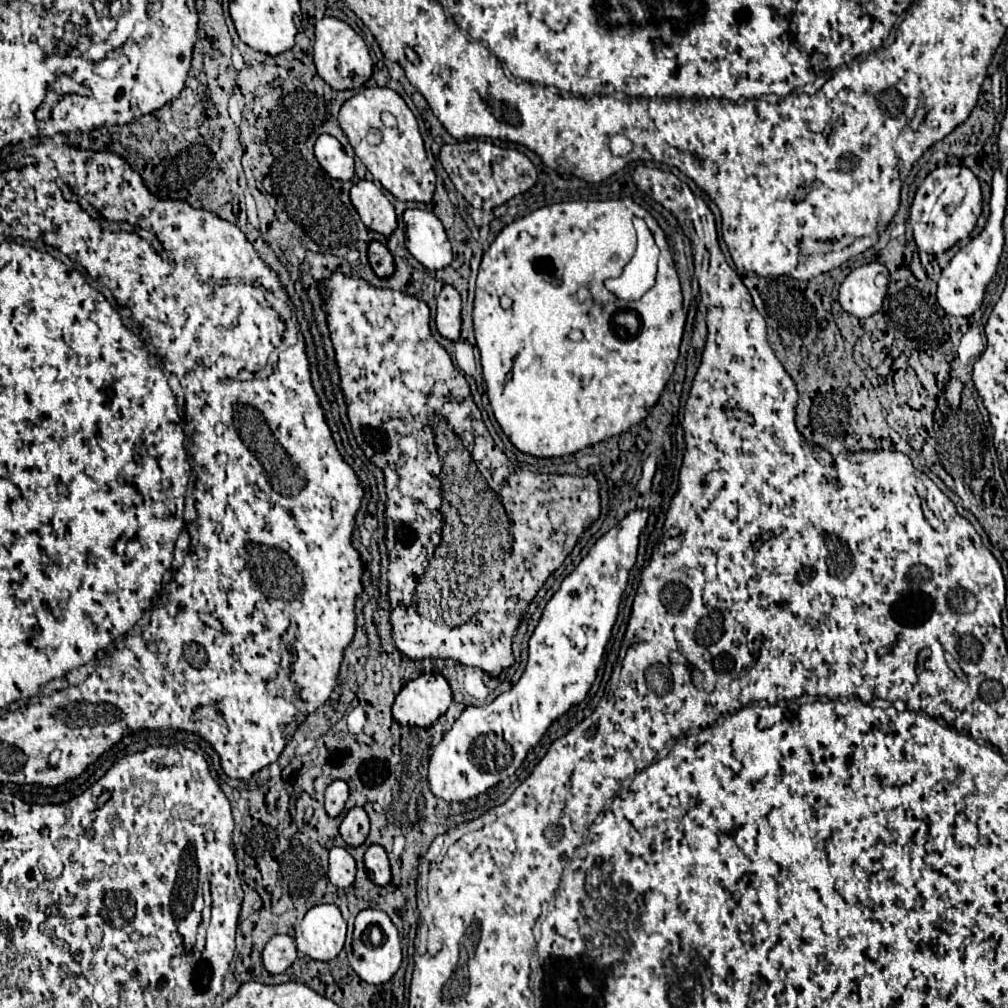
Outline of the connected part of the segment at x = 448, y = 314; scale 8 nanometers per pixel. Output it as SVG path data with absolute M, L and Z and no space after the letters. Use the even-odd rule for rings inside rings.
M446 285L438 295L438 313L436 313L436 327L442 337L448 341L460 339L460 295L454 287Z

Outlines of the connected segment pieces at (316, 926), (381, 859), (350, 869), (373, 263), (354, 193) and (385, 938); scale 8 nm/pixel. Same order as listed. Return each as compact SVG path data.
M316 905L296 927L298 951L316 959L330 961L342 947L346 937L346 921L336 905Z
M370 845L366 849L364 863L366 863L366 869L368 869L368 877L376 885L386 885L390 881L390 865L388 865L388 857L386 857L384 847Z
M332 847L330 851L330 869L328 879L336 887L348 887L352 885L356 875L356 863L350 857L350 853L344 847Z
M378 241L370 243L370 247L368 247L368 261L370 261L370 267L376 273L376 277L380 277L380 279L392 277L392 273L394 273L394 259L392 259L390 251L384 245L380 245Z
M360 179L350 191L350 199L368 229L382 233L386 237L394 233L398 225L394 207L376 183Z
M364 909L358 913L354 921L354 937L352 937L352 959L350 965L358 973L358 977L370 985L382 985L392 979L402 961L400 935L390 917L380 909Z

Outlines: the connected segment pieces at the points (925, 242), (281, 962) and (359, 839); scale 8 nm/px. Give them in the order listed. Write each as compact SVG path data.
M946 165L934 169L920 183L910 207L910 227L918 249L934 255L948 251L954 243L970 235L980 211L982 211L980 183L968 167Z
M274 935L264 951L262 961L268 973L284 973L296 961L296 945L290 935Z
M352 807L340 825L340 835L350 847L358 847L364 843L368 835L368 827L370 825L366 811L362 807Z

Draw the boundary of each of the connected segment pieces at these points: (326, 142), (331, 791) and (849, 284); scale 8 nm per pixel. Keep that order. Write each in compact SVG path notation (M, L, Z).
M320 135L316 139L316 159L322 165L322 169L332 177L340 181L350 181L354 177L354 159L346 155L340 141L332 135Z
M342 779L332 781L328 785L328 789L326 789L326 813L330 817L336 817L344 809L346 799L348 799L348 785L346 785L346 781L342 781Z
M868 263L848 273L838 295L838 301L846 313L854 317L870 317L882 307L886 287L876 285L876 275L888 277L888 271L882 263Z

